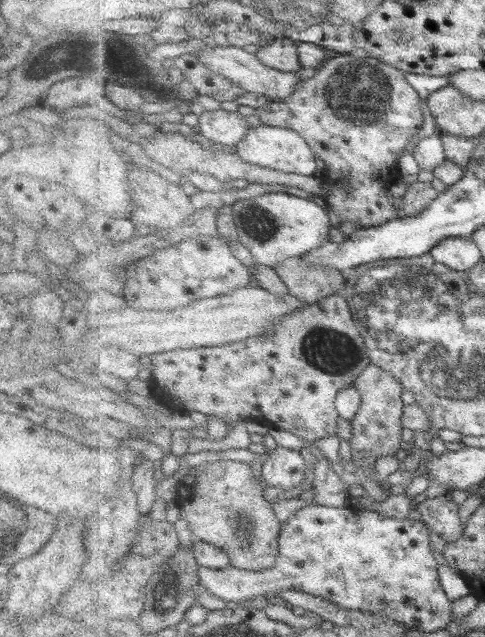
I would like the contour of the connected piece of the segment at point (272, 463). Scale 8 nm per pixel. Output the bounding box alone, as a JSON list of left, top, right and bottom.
[263,446,307,489]

